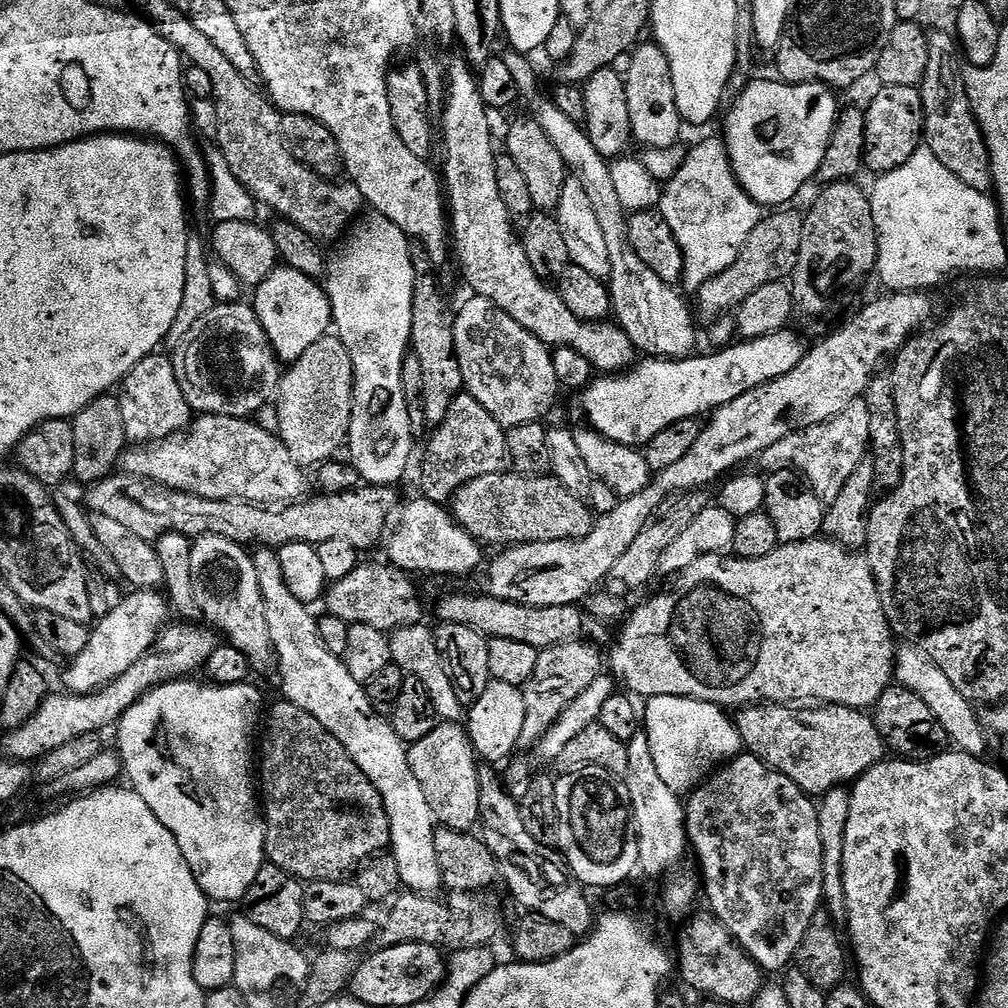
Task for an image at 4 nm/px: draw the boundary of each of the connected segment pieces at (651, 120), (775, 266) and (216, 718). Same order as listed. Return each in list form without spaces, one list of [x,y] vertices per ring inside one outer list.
[[[641,43],[627,61],[626,87],[632,118],[635,143],[644,148],[671,148],[680,136],[682,117],[678,106],[678,93],[674,90],[671,64],[659,44]]]
[[[776,210],[771,213],[773,216],[765,215],[750,234],[750,238],[744,241],[734,263],[698,289],[700,312],[708,322],[715,322],[735,313],[756,290],[767,283],[783,281],[795,272],[798,254],[802,250],[804,216],[786,211],[788,210]]]
[[[181,678],[165,684],[159,684],[156,688],[151,688],[126,714],[118,725],[120,731],[120,748],[118,754],[124,762],[124,772],[127,783],[131,785],[135,792],[150,806],[150,810],[174,834],[182,854],[188,860],[190,870],[196,876],[196,881],[200,889],[204,891],[209,901],[216,900],[236,900],[243,901],[245,894],[254,886],[254,878],[264,869],[266,857],[264,854],[264,817],[262,815],[262,804],[258,799],[258,780],[254,775],[254,753],[258,748],[258,725],[262,720],[262,708],[260,712],[260,692],[256,688],[251,688],[251,683],[243,684],[195,684],[195,679]]]

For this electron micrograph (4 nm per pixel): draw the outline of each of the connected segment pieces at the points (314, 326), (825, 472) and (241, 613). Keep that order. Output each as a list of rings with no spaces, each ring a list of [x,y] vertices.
[[[278,266],[260,284],[255,285],[256,300],[254,307],[257,318],[261,322],[269,342],[281,362],[291,362],[302,358],[314,342],[329,335],[333,327],[332,307],[328,301],[328,293],[320,288],[313,277],[287,266]]]
[[[864,402],[852,404],[842,414],[830,418],[821,424],[798,430],[782,442],[774,442],[758,457],[758,464],[765,468],[765,473],[791,470],[806,481],[809,488],[825,502],[830,502],[842,494],[842,488],[850,479],[850,474],[870,452],[871,411]]]
[[[198,536],[192,540],[190,554],[190,578],[194,584],[194,598],[198,598],[198,606],[202,610],[204,620],[217,633],[224,632],[223,639],[233,644],[252,663],[253,669],[260,670],[274,660],[274,649],[270,638],[270,626],[266,622],[266,606],[262,598],[262,586],[258,584],[258,570],[254,570],[253,553],[243,544],[235,544],[221,536]]]

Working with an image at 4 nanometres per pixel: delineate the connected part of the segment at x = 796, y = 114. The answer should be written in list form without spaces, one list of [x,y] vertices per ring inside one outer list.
[[[754,78],[749,81],[749,84],[741,92],[738,100],[735,102],[732,110],[729,112],[724,124],[724,141],[728,148],[728,156],[731,158],[732,168],[747,193],[761,206],[762,208],[780,208],[790,201],[806,184],[808,180],[813,181],[817,170],[821,168],[822,160],[826,156],[829,149],[829,144],[832,141],[832,134],[836,127],[836,121],[839,119],[840,105],[836,98],[837,93],[827,84],[806,83],[806,84],[789,84],[787,81],[781,81],[773,78],[773,80],[759,80]]]

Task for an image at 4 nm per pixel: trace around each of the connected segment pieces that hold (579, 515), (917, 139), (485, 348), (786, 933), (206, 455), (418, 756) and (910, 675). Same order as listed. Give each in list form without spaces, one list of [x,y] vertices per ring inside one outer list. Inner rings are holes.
[[[503,471],[486,474],[482,478],[474,478],[456,491],[450,501],[450,511],[456,521],[468,532],[473,533],[476,540],[499,546],[515,546],[517,544],[533,544],[534,542],[554,542],[555,540],[577,540],[590,534],[594,523],[594,513],[583,499],[580,500],[560,480],[552,476],[536,476],[540,474],[515,474],[504,476]],[[481,524],[477,530],[475,527]]]
[[[884,86],[879,89],[881,92],[872,100],[872,105],[867,105],[866,115],[866,146],[864,147],[864,163],[867,171],[883,174],[901,168],[919,148],[925,139],[924,130],[924,97],[919,87],[910,86]]]
[[[478,295],[471,299],[458,308],[453,327],[467,395],[482,402],[505,430],[543,421],[543,416],[555,406],[556,395],[562,392],[549,345],[526,330],[526,326],[516,326],[514,318],[494,302]],[[516,404],[520,408],[516,408]]]
[[[741,754],[734,760],[728,761],[719,770],[712,773],[695,792],[687,797],[684,809],[685,828],[688,834],[688,843],[691,851],[696,851],[700,859],[700,872],[704,875],[702,892],[708,895],[707,907],[713,916],[730,930],[733,938],[740,943],[742,950],[765,973],[783,973],[796,959],[796,951],[802,946],[802,938],[806,938],[806,930],[810,930],[810,922],[816,912],[821,911],[824,900],[824,851],[822,850],[822,834],[818,830],[817,805],[813,797],[803,792],[793,780],[786,778],[786,774],[769,768],[764,761],[751,754]]]
[[[199,415],[185,431],[156,439],[147,446],[129,447],[122,457],[122,468],[129,476],[152,480],[179,492],[189,492],[215,500],[247,500],[250,504],[261,506],[284,506],[289,502],[299,501],[308,488],[304,481],[305,469],[298,462],[294,462],[294,458],[290,458],[290,450],[286,450],[283,440],[273,431],[271,433],[254,423],[253,419],[231,415]]]
[[[437,726],[426,739],[411,745],[410,752],[414,778],[418,778],[422,794],[426,794],[426,802],[430,802],[437,825],[456,832],[472,832],[475,824],[477,827],[481,823],[478,798],[481,765],[467,731],[460,726]]]
[[[912,642],[905,643],[896,653],[894,676],[899,687],[908,688],[914,694],[918,694],[918,698],[922,698],[922,702],[926,702],[934,710],[934,716],[938,718],[938,722],[942,722],[949,741],[959,751],[969,752],[972,756],[985,755],[984,751],[988,748],[990,736],[978,712],[976,716],[975,710],[972,709],[975,708],[973,701],[969,700],[964,693],[959,692],[954,682],[950,682],[950,678],[929,658],[924,649],[917,648]]]

